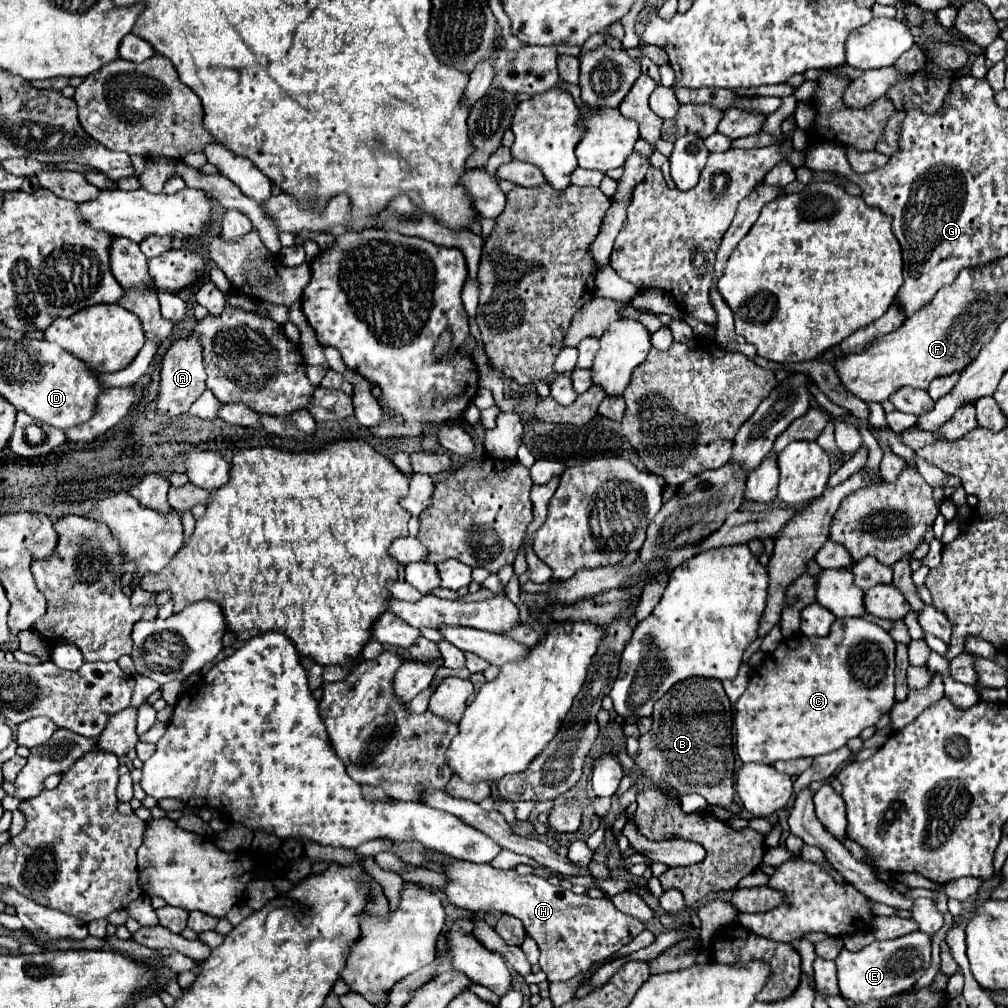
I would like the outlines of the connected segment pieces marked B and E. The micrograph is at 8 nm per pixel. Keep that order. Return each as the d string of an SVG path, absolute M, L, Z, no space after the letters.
M690 677L676 683L656 705L652 713L652 729L640 737L640 755L636 757L638 779L636 785L646 789L646 785L672 787L668 797L680 799L686 793L698 793L706 797L708 805L728 807L734 799L734 749L732 749L732 707L722 689L722 683L708 677Z
M914 931L898 939L874 941L856 953L842 949L842 953L834 959L838 967L840 995L854 1003L868 1003L872 999L884 999L908 991L916 983L916 979L930 967L930 949L930 937L926 937L926 933L922 931Z

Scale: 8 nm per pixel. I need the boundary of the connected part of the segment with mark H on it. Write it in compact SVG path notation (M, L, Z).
M466 861L442 863L442 869L448 883L440 891L452 905L474 913L508 913L522 921L526 935L530 935L540 949L540 969L550 983L568 981L588 971L594 963L620 951L644 929L642 921L618 911L608 897L592 899L588 895L574 895L560 885L550 885L538 875L518 875L514 869L500 871L488 863L476 865Z

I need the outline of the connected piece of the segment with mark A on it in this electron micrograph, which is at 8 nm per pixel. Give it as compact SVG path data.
M190 333L184 339L178 339L168 353L164 355L162 361L162 381L160 381L160 395L158 395L158 409L168 415L178 415L186 413L190 405L204 393L206 389L206 371L204 371L204 361L202 361L202 343L200 335Z

